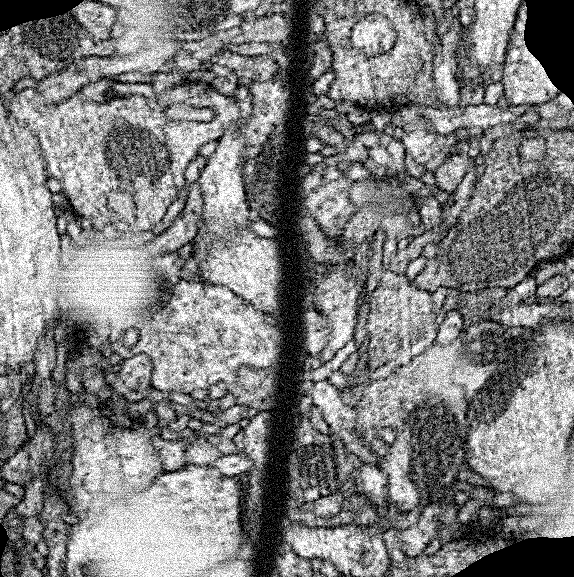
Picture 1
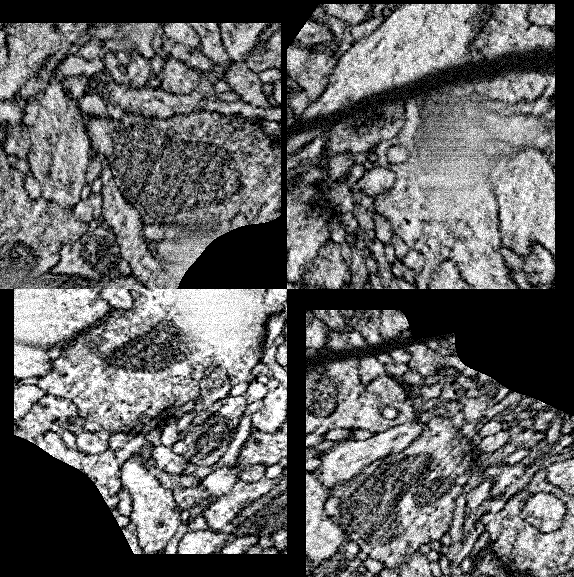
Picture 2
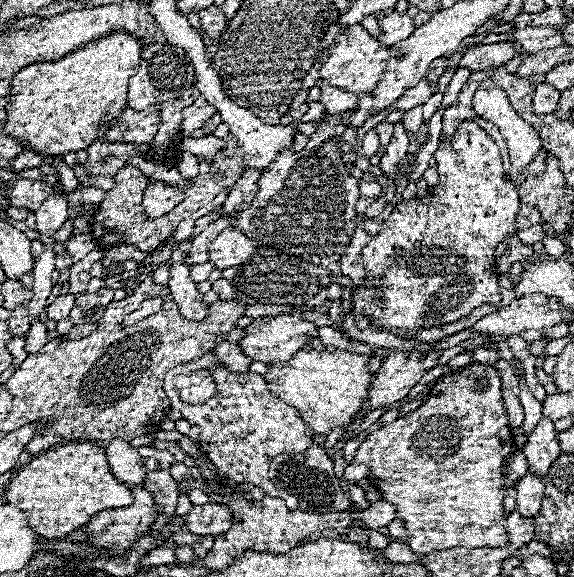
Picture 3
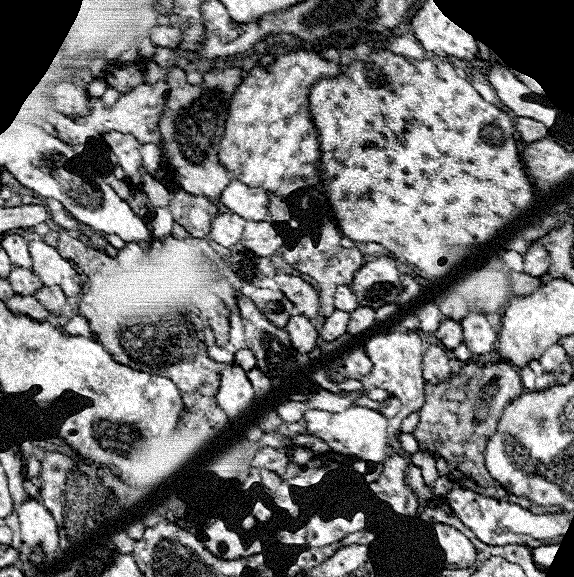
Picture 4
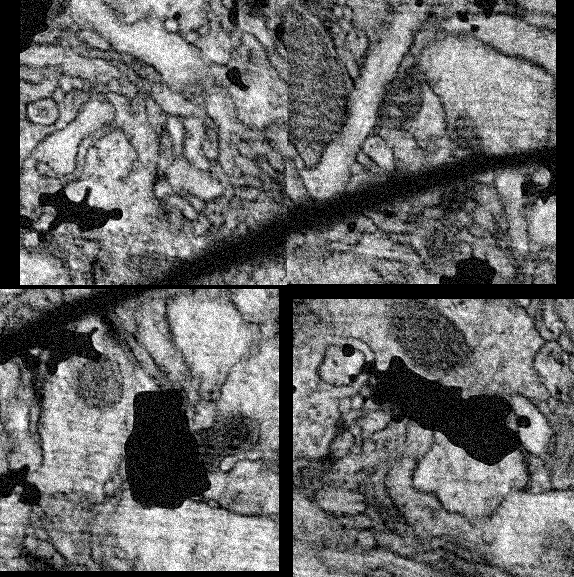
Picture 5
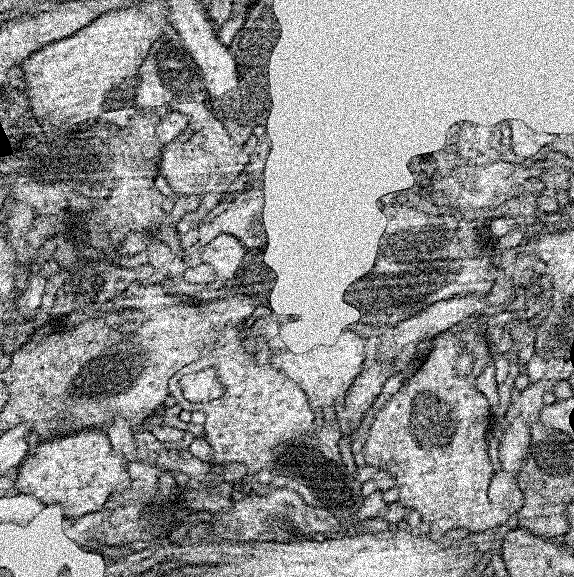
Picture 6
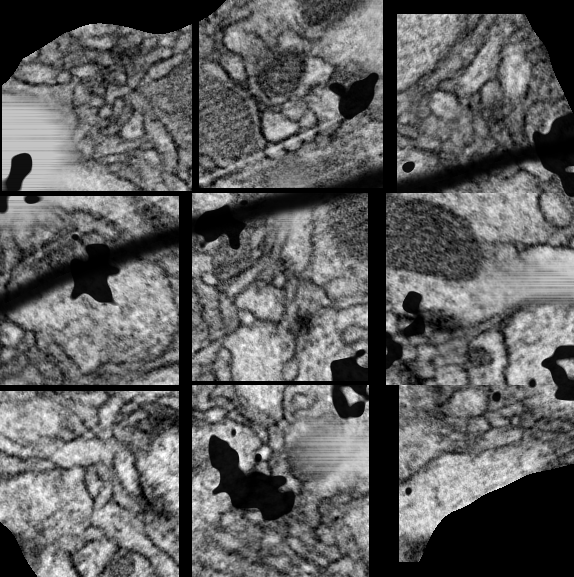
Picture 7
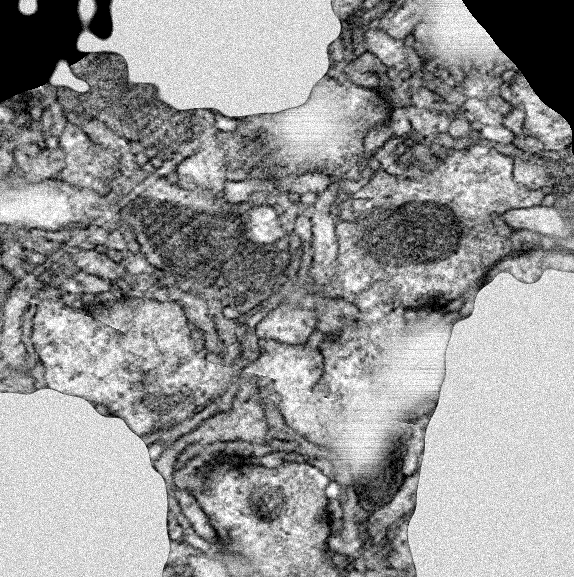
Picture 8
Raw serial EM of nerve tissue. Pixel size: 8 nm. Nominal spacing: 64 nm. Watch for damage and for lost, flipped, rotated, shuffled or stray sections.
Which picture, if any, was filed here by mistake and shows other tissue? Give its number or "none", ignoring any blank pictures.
4

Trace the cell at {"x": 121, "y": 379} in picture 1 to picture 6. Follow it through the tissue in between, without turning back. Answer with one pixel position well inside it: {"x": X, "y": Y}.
{"x": 235, "y": 472}

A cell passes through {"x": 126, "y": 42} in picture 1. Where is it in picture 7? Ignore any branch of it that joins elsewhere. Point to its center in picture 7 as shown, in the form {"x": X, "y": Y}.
{"x": 131, "y": 537}

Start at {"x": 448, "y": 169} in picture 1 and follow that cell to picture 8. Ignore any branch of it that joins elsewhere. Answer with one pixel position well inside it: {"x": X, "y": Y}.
{"x": 86, "y": 165}

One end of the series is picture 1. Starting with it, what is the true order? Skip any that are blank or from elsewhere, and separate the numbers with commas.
1, 2, 6, 5, 3, 8, 7

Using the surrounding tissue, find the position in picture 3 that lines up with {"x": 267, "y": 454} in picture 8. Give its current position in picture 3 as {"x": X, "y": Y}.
{"x": 406, "y": 405}

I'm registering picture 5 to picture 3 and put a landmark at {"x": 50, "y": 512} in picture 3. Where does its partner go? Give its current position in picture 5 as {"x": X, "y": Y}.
{"x": 481, "y": 501}

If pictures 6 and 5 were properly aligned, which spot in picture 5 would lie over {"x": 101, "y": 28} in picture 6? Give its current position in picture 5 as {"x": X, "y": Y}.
{"x": 472, "y": 48}

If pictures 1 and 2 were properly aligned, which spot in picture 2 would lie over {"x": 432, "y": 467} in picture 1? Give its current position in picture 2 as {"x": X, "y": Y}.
{"x": 267, "y": 514}

